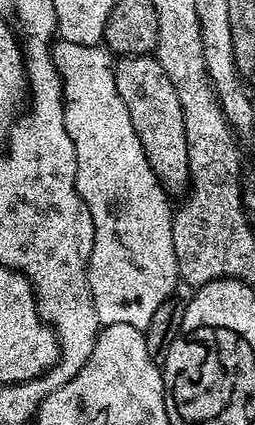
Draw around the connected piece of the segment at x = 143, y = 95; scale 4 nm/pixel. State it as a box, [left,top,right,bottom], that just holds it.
[113,54,189,196]

